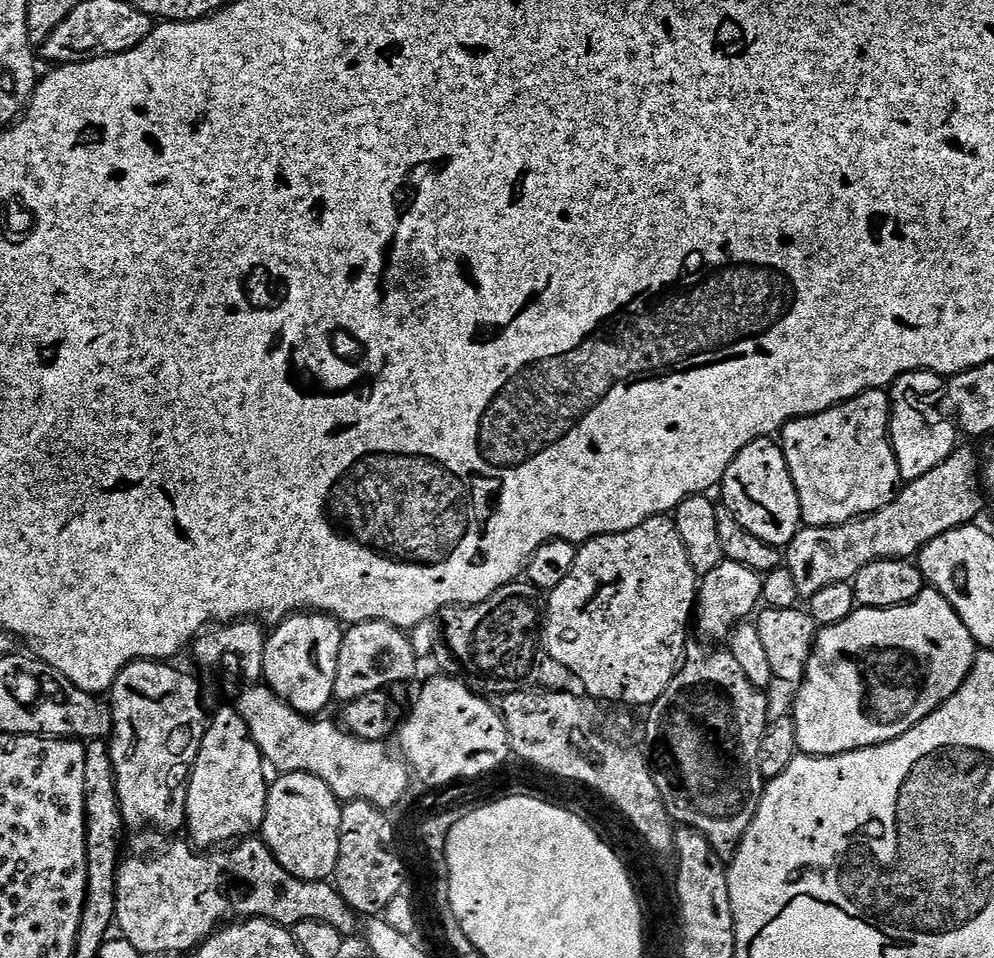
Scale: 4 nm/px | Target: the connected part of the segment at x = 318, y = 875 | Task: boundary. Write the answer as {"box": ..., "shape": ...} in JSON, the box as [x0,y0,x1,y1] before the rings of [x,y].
{"box":[262,772,341,881],"shape":[[[301,772],[280,774],[271,781],[262,839],[294,878],[327,881],[335,877],[340,845],[341,801],[318,778]]]}

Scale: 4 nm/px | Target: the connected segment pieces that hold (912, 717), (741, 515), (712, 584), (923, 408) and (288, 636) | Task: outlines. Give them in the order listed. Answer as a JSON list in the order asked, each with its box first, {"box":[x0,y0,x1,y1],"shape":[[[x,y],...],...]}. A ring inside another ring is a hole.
[{"box":[790,590,977,756],"shape":[[[924,590],[913,602],[898,605],[896,608],[857,607],[844,621],[821,627],[816,634],[807,672],[798,688],[800,693],[796,696],[796,709],[791,709],[790,712],[792,721],[796,724],[799,751],[805,756],[840,756],[844,752],[853,752],[859,748],[873,748],[879,744],[897,740],[899,736],[906,734],[906,730],[925,720],[935,708],[947,702],[964,685],[965,678],[972,673],[972,663],[976,661],[977,651],[976,640],[970,634],[970,630],[966,630],[962,618],[958,618],[950,602],[946,602],[946,598],[942,598],[942,594],[934,590]]]},{"box":[722,438,802,549],"shape":[[[765,438],[747,444],[734,458],[734,462],[730,462],[722,481],[723,488],[723,507],[728,508],[730,514],[734,514],[734,518],[738,518],[738,522],[742,522],[742,526],[746,526],[746,530],[750,530],[750,534],[754,534],[754,538],[762,538],[762,542],[783,549],[791,544],[795,536],[800,533],[802,521],[798,490],[794,486],[794,478],[790,478],[784,450],[775,439]]]},{"box":[694,559,764,641],"shape":[[[724,559],[699,581],[698,599],[694,609],[695,627],[697,624],[701,634],[712,639],[709,641],[727,641],[732,631],[736,629],[736,625],[745,623],[757,611],[763,595],[764,576],[761,573],[750,570],[746,566],[738,566],[738,562]]]},{"box":[890,372,958,481],"shape":[[[907,372],[896,379],[890,388],[892,423],[890,435],[892,449],[898,462],[901,481],[917,480],[922,474],[930,474],[934,466],[942,466],[946,458],[958,447],[958,428],[949,413],[940,409],[946,384],[934,372]]]},{"box":[263,612,344,718],"shape":[[[297,612],[281,620],[264,642],[263,683],[273,688],[301,716],[312,718],[323,713],[320,711],[334,700],[338,654],[344,633],[340,621],[323,612]]]}]

